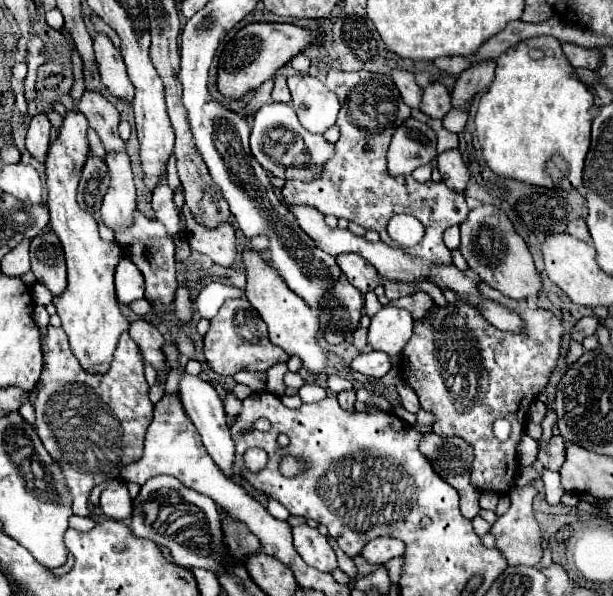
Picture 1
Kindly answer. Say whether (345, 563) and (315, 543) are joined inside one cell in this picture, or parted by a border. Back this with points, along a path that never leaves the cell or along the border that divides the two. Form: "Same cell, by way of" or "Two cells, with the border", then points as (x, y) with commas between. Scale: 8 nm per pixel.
Two cells, with the border (327, 536), (327, 540), (329, 544), (332, 546), (337, 556), (338, 567)

